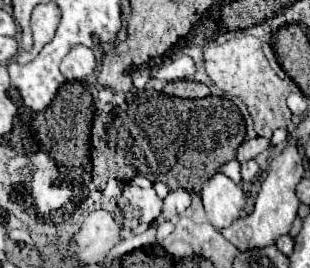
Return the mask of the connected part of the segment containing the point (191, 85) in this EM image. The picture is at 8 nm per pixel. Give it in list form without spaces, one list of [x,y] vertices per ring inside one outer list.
[[[178,80],[176,82],[168,82],[168,84],[164,86],[164,93],[168,94],[168,96],[178,98],[199,99],[210,96],[210,88],[200,82]]]

